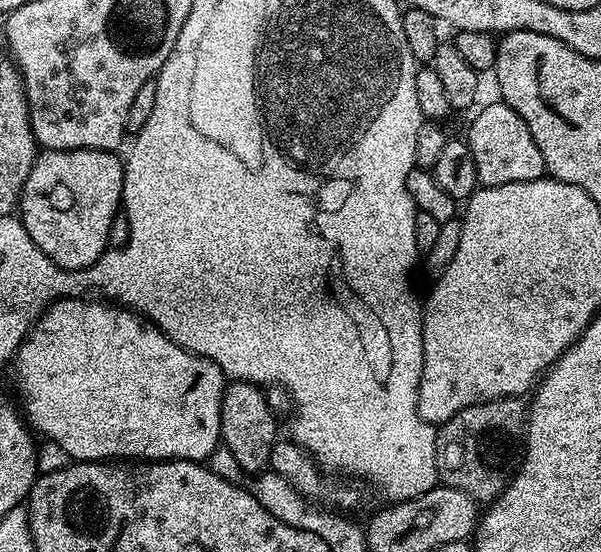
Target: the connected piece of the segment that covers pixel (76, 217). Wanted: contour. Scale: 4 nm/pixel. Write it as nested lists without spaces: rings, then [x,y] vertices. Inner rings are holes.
[[[41,149],[36,156],[36,162],[30,168],[30,176],[26,176],[24,190],[20,194],[18,203],[18,217],[23,222],[30,240],[48,257],[55,266],[62,270],[84,270],[87,266],[92,266],[104,251],[109,249],[108,237],[110,236],[110,224],[118,216],[124,201],[124,162],[119,153],[110,150],[45,150]]]

